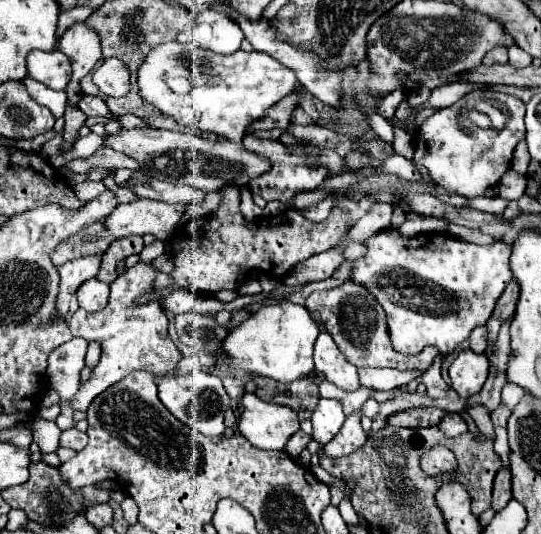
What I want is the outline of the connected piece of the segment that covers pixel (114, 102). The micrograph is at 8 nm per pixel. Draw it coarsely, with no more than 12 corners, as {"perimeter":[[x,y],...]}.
{"perimeter":[[131,79],[131,91],[119,99],[97,95],[107,103],[115,117],[133,113],[145,117],[159,113],[139,97],[139,89]]}

